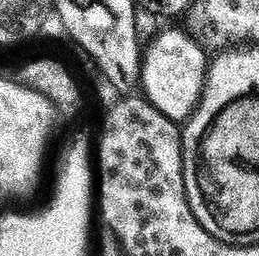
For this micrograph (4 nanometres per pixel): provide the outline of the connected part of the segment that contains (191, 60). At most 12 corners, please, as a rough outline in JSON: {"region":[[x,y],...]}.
{"region":[[181,28],[144,53],[141,84],[183,123],[206,90],[208,53]]}

